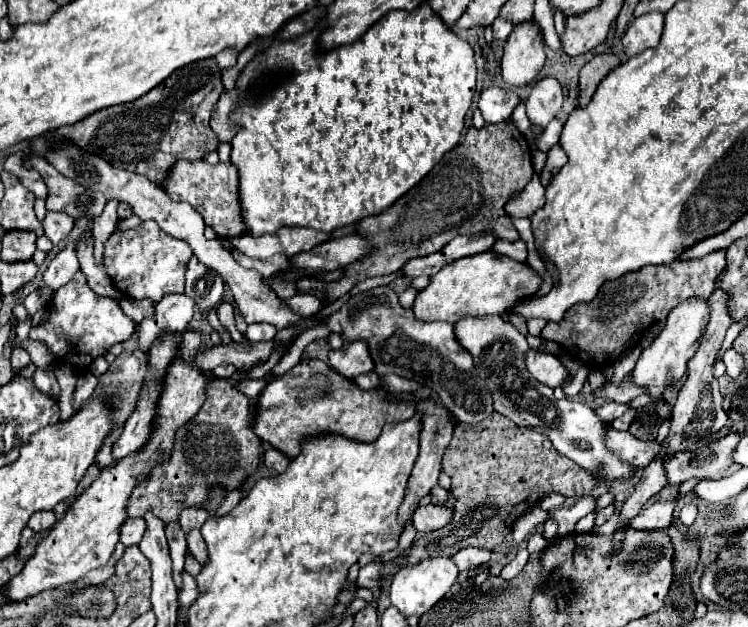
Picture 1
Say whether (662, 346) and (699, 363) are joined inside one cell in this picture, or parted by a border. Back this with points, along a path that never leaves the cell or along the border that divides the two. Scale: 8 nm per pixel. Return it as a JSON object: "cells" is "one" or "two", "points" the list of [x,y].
{"cells":"two","points":[[680,382],[686,379],[687,363],[694,356],[696,350],[698,350],[700,340],[708,327],[708,322],[710,321],[708,299]]}

